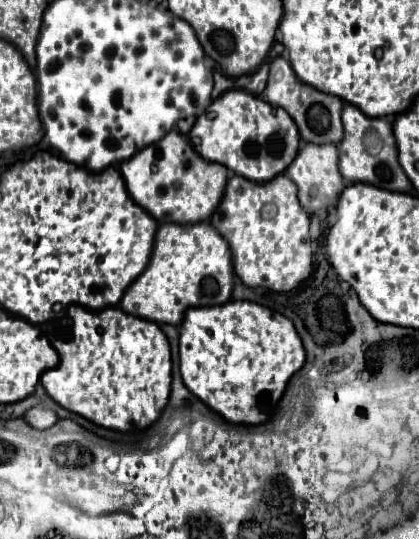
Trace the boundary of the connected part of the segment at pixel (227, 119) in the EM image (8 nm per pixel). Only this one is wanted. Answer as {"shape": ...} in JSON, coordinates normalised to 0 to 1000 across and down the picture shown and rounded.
{"shape":[[[551,165],[518,180],[461,232],[451,258],[465,280],[494,295],[537,306],[547,317],[594,336],[632,340],[675,321],[714,276],[714,243],[680,202],[652,199],[585,165]]]}

